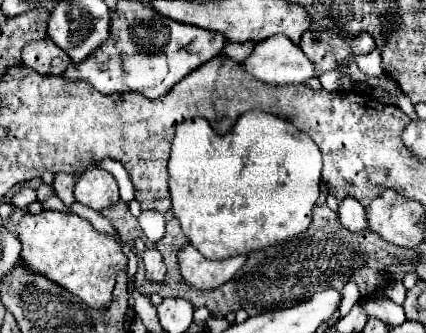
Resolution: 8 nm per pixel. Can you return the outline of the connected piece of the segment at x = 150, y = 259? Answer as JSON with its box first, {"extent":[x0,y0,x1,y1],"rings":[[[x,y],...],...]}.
{"extent":[136,238,166,282],"rings":[[[140,238],[136,240],[136,254],[142,256],[144,260],[144,266],[146,266],[146,276],[154,282],[160,282],[164,278],[164,272],[166,272],[166,266],[164,266],[164,260],[162,260],[162,254],[156,250],[156,248],[150,248],[146,246]]]}

